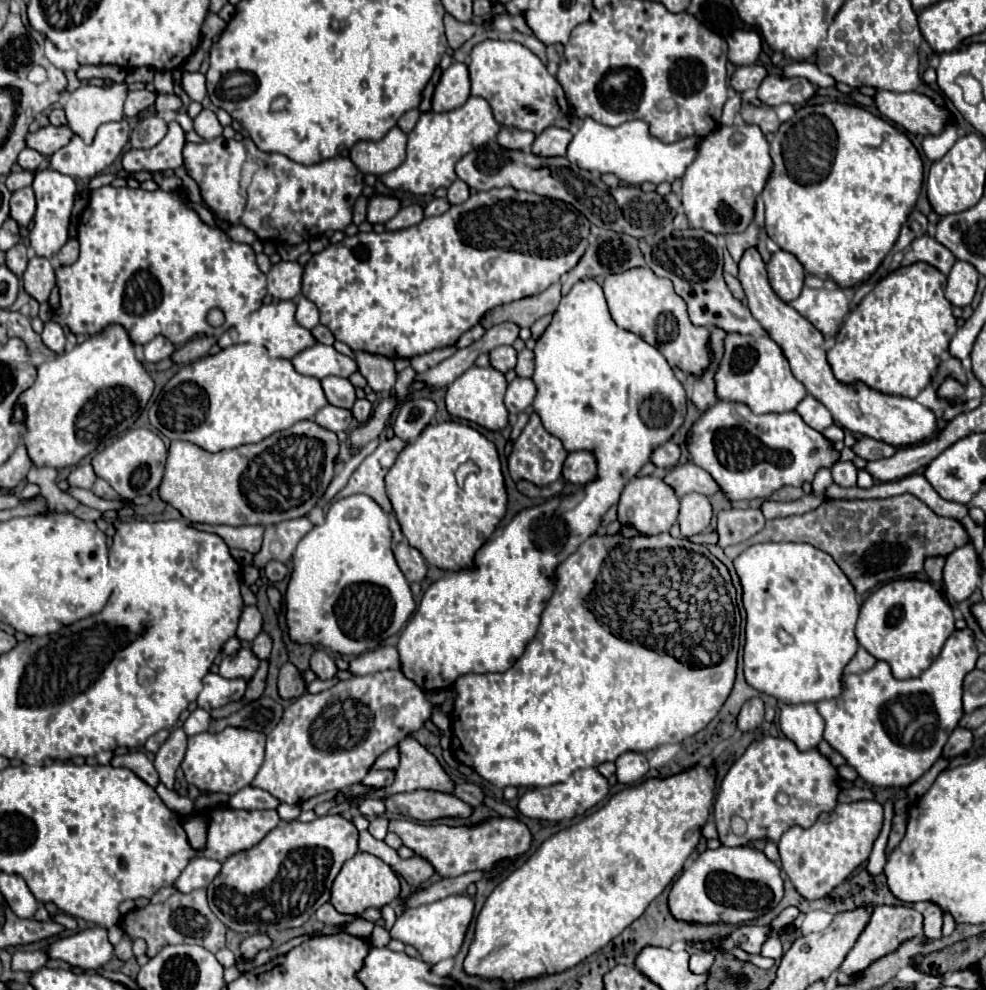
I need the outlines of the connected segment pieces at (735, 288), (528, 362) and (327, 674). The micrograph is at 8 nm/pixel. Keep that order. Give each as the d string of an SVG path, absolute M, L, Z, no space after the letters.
M723 272L723 278L725 278L725 284L727 284L727 288L731 290L731 294L733 294L735 298L739 298L739 300L743 300L743 302L745 302L745 294L743 294L741 282L739 282L735 276L727 274L727 272Z
M523 350L517 356L517 366L515 366L517 376L521 378L531 378L533 376L533 352L531 350Z
M317 648L311 656L311 670L321 678L321 680L329 680L335 676L337 666L333 662L333 658L327 654L325 648Z

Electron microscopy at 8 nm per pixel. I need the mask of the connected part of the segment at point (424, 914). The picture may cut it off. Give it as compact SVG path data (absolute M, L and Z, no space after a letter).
M467 894L447 896L447 898L437 900L433 904L405 910L395 920L389 934L391 934L391 938L401 940L403 944L411 944L413 948L417 948L419 958L425 964L435 964L443 958L453 958L461 950L461 944L463 944L465 932L471 924L471 918L473 918L473 900Z

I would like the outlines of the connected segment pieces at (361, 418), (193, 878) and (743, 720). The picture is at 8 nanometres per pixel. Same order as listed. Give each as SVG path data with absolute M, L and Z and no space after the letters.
M357 398L355 404L353 404L353 408L351 408L351 412L357 418L357 422L363 424L363 422L367 422L367 418L371 414L371 402L367 398Z
M195 856L187 868L181 872L181 876L175 880L173 888L177 888L183 894L189 894L197 888L207 888L211 880L219 874L221 864L217 860L205 858L205 856Z
M761 698L747 700L739 712L739 720L737 720L739 730L743 732L755 730L761 722L763 722L763 700Z

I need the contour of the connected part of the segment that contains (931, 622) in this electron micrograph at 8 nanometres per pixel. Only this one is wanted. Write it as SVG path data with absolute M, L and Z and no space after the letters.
M895 580L885 586L881 586L877 592L873 592L859 610L859 620L855 626L855 636L859 646L863 646L875 660L885 660L897 680L917 678L923 670L931 666L931 662L939 656L945 640L955 630L955 618L953 608L949 602L935 590L929 582L921 580Z

